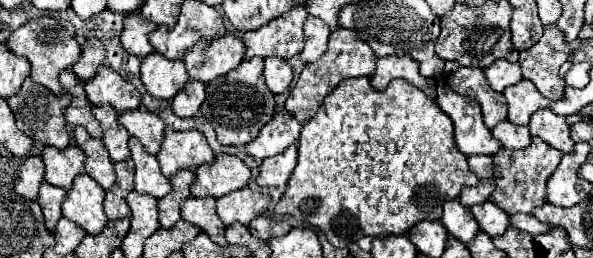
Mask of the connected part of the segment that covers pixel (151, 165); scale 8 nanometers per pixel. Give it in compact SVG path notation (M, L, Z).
M130 137L128 145L130 145L130 151L132 151L132 161L136 165L136 175L134 175L136 191L154 195L156 199L168 195L172 185L170 185L168 177L164 177L160 173L160 165L158 165L156 157L150 155L136 137Z

